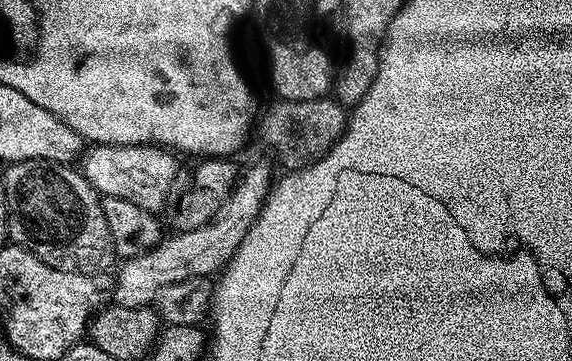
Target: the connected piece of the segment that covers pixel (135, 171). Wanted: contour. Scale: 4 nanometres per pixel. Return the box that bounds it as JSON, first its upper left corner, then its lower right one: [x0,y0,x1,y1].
[81,145,179,212]

